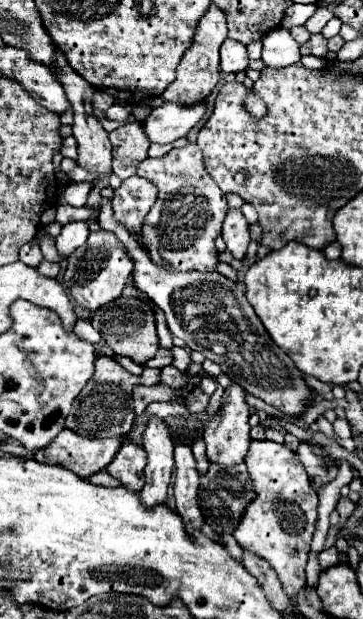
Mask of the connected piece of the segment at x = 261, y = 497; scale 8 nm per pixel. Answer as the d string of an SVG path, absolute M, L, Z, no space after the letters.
M251 440L245 464L255 488L255 498L247 504L233 536L239 546L253 550L257 556L271 562L287 596L295 596L305 586L305 564L317 526L317 494L311 488L309 476L297 454L283 444Z

